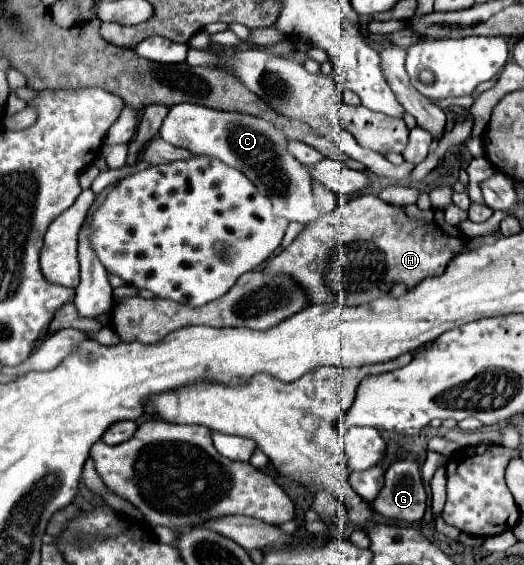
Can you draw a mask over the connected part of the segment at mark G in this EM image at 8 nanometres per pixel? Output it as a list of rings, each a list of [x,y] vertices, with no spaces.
[[[396,461],[388,467],[386,485],[372,509],[394,523],[418,523],[424,517],[426,491],[416,461]]]

